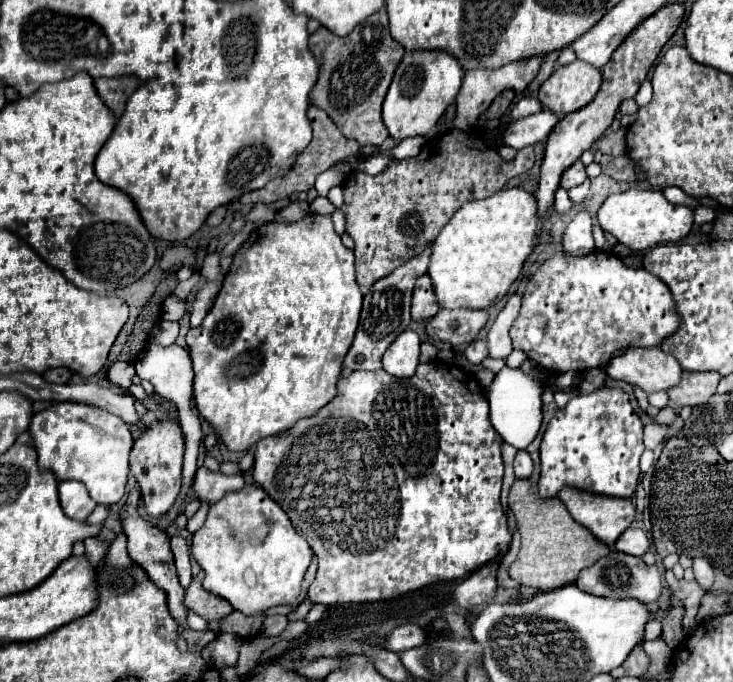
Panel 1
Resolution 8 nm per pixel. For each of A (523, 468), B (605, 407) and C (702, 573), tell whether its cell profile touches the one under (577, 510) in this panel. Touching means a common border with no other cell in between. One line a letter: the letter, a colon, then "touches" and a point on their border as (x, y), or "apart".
A: apart
B: touches (592, 492)
C: apart

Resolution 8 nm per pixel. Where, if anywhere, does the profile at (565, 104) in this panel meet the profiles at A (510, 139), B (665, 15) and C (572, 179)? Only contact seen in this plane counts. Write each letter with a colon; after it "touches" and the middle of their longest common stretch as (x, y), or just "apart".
A: touches (552, 112)
B: touches (590, 101)
C: apart

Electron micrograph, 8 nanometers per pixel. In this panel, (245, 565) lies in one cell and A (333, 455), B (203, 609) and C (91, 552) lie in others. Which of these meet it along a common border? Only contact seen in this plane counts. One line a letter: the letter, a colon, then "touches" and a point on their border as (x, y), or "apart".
A: touches (286, 515)
B: touches (215, 593)
C: apart

